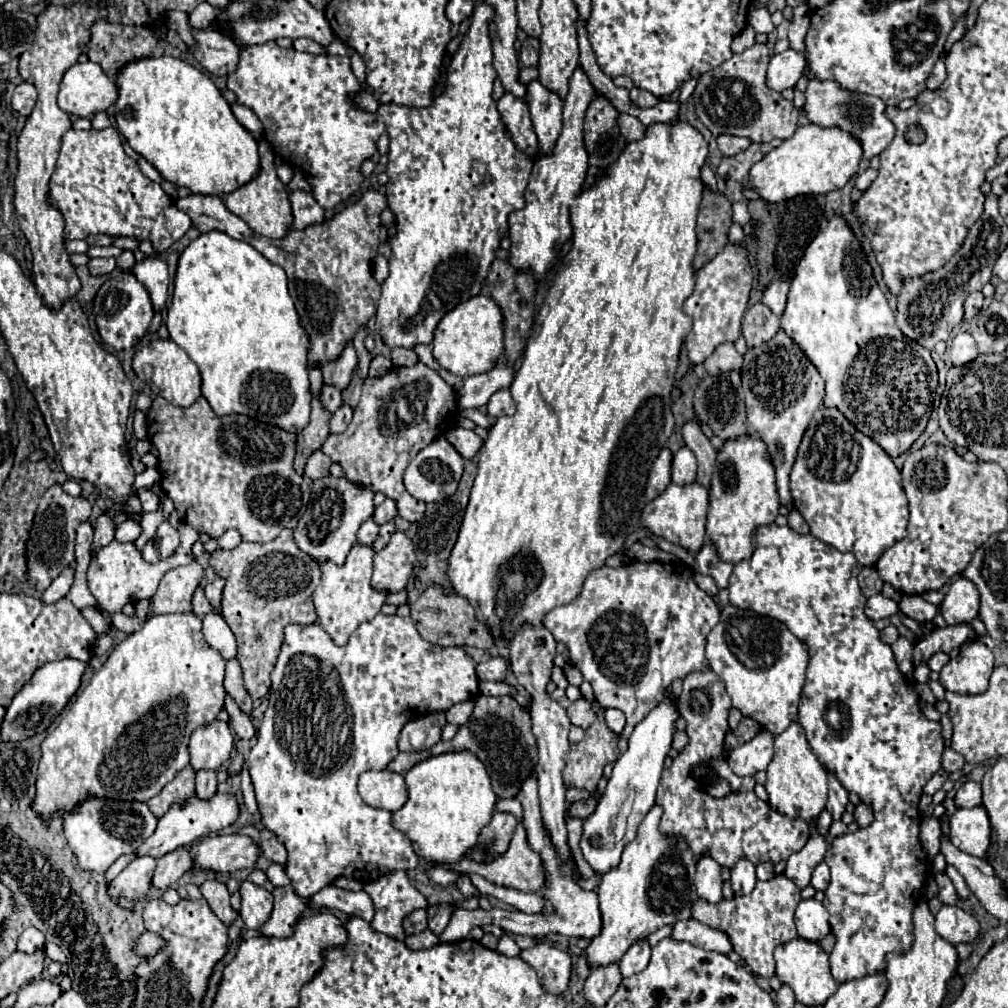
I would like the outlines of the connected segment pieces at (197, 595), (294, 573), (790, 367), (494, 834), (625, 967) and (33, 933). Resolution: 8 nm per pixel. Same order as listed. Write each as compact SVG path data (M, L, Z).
M196 588L196 592L194 592L194 612L196 612L196 616L204 616L206 612L212 612L214 608L212 608L212 604L210 604L210 600L206 598L206 594L204 594L204 588Z
M284 530L276 540L266 544L242 542L234 550L218 548L212 552L210 562L226 578L220 612L238 640L236 658L244 672L244 686L252 700L260 700L270 690L270 672L282 646L284 626L290 622L316 622L312 594L320 584L318 562L298 548L292 530Z
M780 328L776 336L744 354L742 384L746 392L748 410L748 434L758 436L768 444L770 460L776 468L776 486L780 502L792 508L792 496L788 490L788 474L794 464L794 456L802 434L812 420L812 414L824 400L824 380L816 366L808 360L802 348Z
M496 810L494 816L492 816L492 820L490 820L490 824L482 830L478 842L482 844L482 840L494 840L494 844L490 846L490 852L498 852L498 854L506 852L516 822L518 822L518 820L516 820L514 814Z
M638 940L636 944L632 944L628 948L628 952L618 962L622 978L630 978L636 972L642 972L648 966L648 962L650 962L650 946L646 942Z
M26 928L20 938L18 938L18 950L20 952L36 952L36 950L42 950L44 948L44 936L38 928Z

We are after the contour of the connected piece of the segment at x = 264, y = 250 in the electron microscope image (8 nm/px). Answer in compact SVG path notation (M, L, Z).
M368 190L360 200L346 206L332 220L326 220L318 226L308 226L304 230L290 230L280 240L254 234L244 220L228 212L218 196L194 194L188 198L178 198L176 206L190 216L192 226L198 232L204 234L218 230L230 238L244 240L286 272L290 296L294 298L304 328L310 334L310 366L336 360L342 348L352 342L356 330L376 314L380 284L372 276L372 260L380 246L380 214L388 208L384 194Z

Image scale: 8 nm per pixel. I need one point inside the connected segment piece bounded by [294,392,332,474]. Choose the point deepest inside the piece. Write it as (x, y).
(312, 436)

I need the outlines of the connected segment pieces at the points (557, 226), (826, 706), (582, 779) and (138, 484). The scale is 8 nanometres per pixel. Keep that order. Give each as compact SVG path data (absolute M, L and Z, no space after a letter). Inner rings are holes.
M578 66L574 70L574 74L570 76L570 92L564 100L562 134L556 142L554 154L542 156L534 162L530 182L526 186L526 194L524 194L526 206L522 210L510 214L508 222L510 222L512 246L510 246L508 262L514 268L530 270L536 278L544 276L552 268L552 264L558 256L558 250L572 236L568 206L580 194L582 182L584 182L586 170L588 170L588 154L586 154L584 140L582 140L582 122L584 122L588 104L596 98L598 98L598 94L596 94L594 86L590 84L584 70Z
M768 524L768 526L760 526L756 530L756 550L754 550L752 558L734 564L734 572L730 576L730 586L728 586L730 604L732 606L736 606L736 608L748 608L748 610L754 610L758 614L772 616L772 618L784 622L794 632L794 636L798 636L800 640L804 640L808 644L808 648L812 650L812 656L810 656L810 662L808 662L808 672L806 672L806 684L804 684L804 690L802 690L802 696L800 696L798 722L802 724L802 728L806 732L806 738L808 738L814 754L818 756L818 760L824 764L824 768L828 772L834 772L838 776L838 780L842 782L842 786L846 790L854 790L860 796L860 800L864 804L868 804L872 808L872 812L874 812L874 820L867 827L860 827L854 833L834 838L826 852L826 858L824 858L824 862L830 866L830 872L832 872L832 880L830 880L830 886L824 892L824 902L822 904L830 912L830 926L832 926L834 936L836 936L836 946L834 946L834 950L830 954L832 976L834 976L836 982L856 980L856 978L864 978L864 976L872 976L872 974L884 972L884 968L886 968L884 956L887 953L904 953L910 948L910 944L914 942L914 934L912 934L912 930L914 930L914 924L912 924L914 892L922 892L924 882L926 882L926 874L930 872L928 870L928 856L922 850L920 834L918 834L920 820L922 820L920 818L920 810L918 810L918 802L922 798L922 788L926 786L926 782L942 768L942 752L946 748L944 746L944 738L942 738L942 726L940 726L940 722L928 720L920 712L920 706L918 706L918 700L916 700L916 692L914 692L912 684L908 684L906 678L898 672L890 646L882 644L878 640L880 632L874 628L874 622L864 616L866 598L862 596L858 580L856 580L860 570L862 570L862 564L858 564L856 558L850 552L842 554L836 548L832 548L832 546L816 540L812 534L796 534L788 526Z
M598 712L596 722L586 730L586 738L570 746L570 756L566 756L566 786L576 786L594 792L602 778L606 764L614 764L620 756L618 734L606 726L604 712Z
M148 468L144 470L142 474L138 474L135 477L134 486L132 486L132 492L140 490L140 488L150 488L152 484L156 484L160 480L160 473L157 468ZM142 476L142 478L140 478Z

